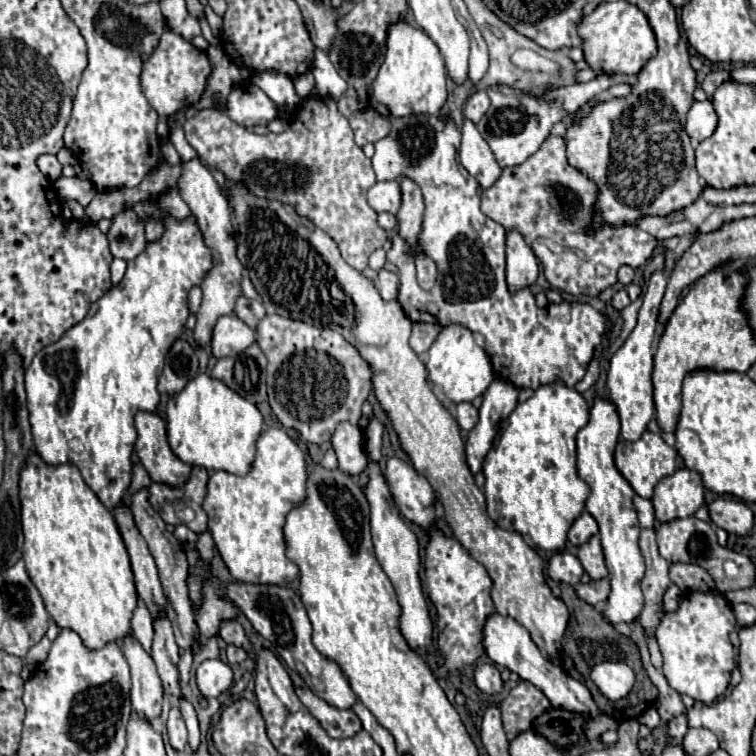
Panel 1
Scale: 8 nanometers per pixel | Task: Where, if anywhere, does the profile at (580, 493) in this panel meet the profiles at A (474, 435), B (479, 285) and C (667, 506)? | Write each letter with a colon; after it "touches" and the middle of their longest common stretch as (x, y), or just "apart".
A: touches (498, 435)
B: touches (553, 382)
C: apart

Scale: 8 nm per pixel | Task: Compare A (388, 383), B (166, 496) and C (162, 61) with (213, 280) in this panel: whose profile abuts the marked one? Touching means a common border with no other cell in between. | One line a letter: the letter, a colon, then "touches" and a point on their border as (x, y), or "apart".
A: touches (232, 226)
B: apart
C: touches (190, 159)

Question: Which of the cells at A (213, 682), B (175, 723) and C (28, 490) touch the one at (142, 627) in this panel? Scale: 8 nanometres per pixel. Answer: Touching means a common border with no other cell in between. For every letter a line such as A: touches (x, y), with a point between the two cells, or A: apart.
A: apart
B: apart
C: touches (132, 614)

